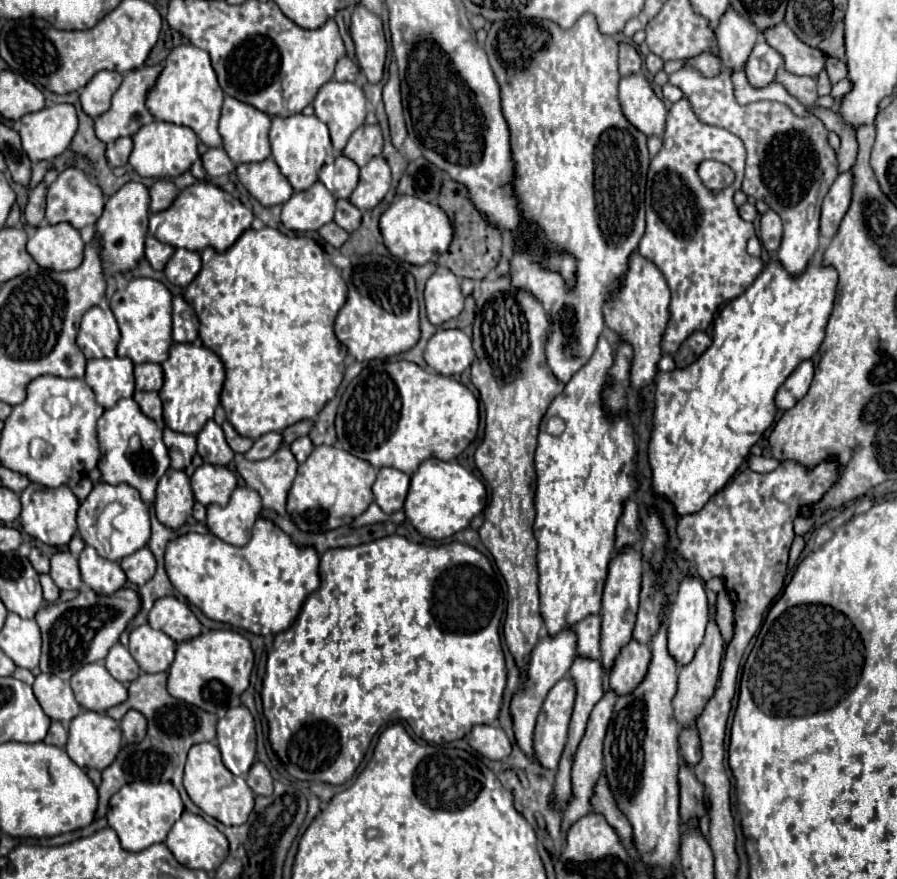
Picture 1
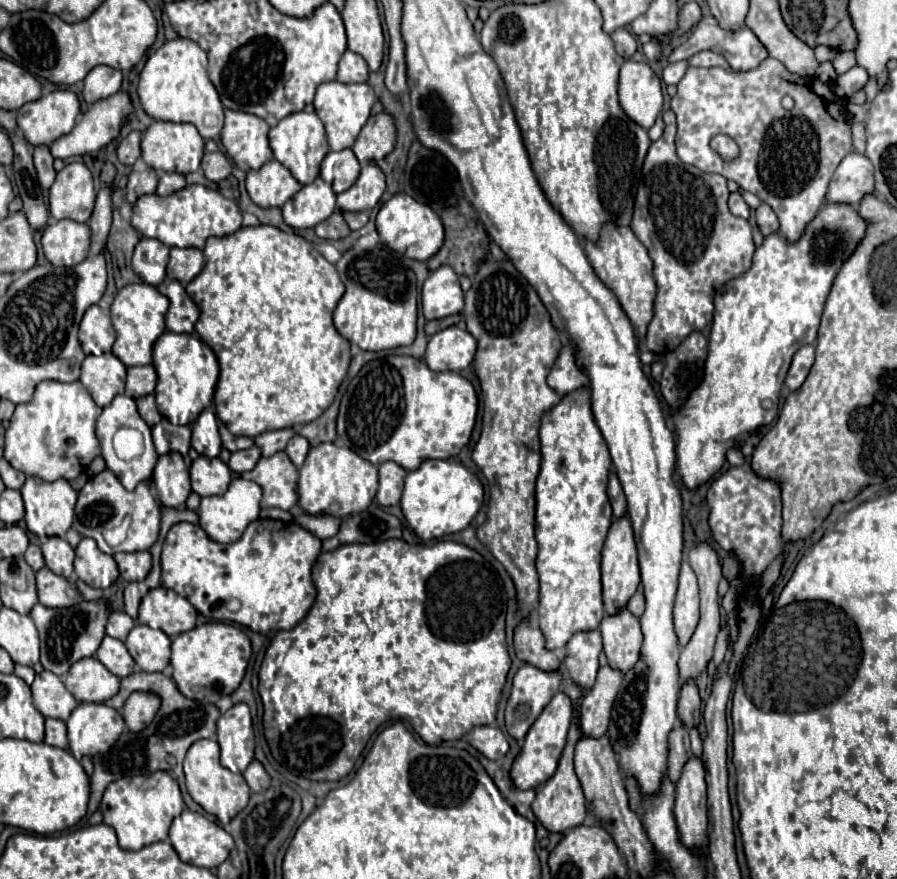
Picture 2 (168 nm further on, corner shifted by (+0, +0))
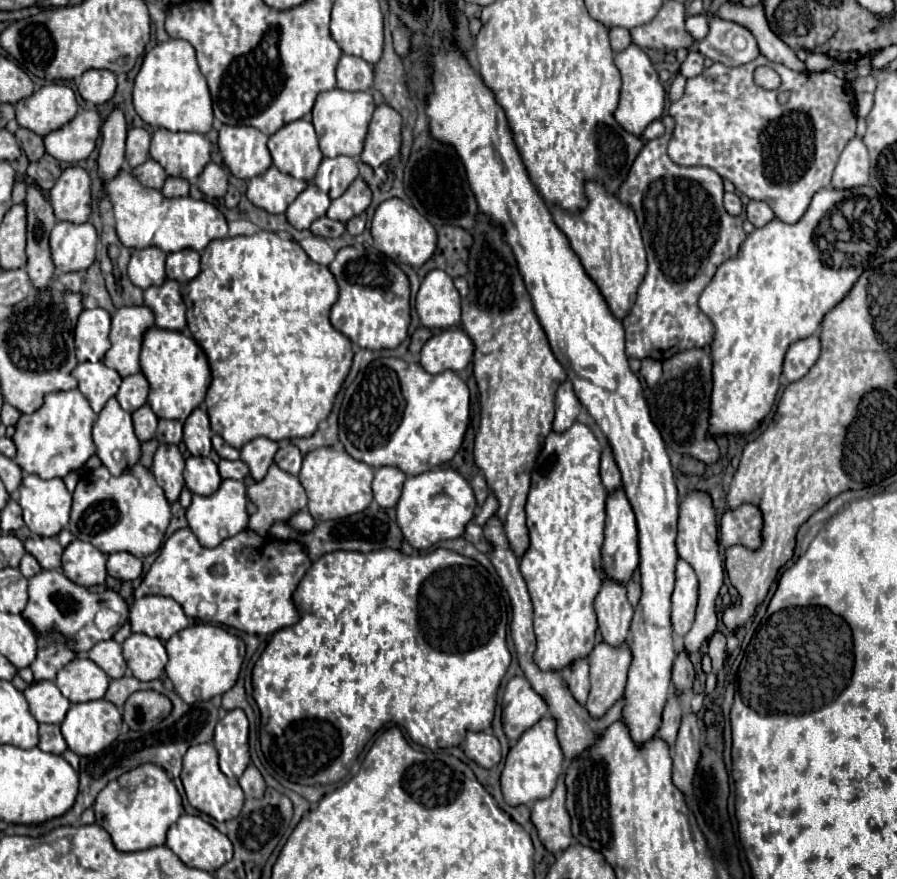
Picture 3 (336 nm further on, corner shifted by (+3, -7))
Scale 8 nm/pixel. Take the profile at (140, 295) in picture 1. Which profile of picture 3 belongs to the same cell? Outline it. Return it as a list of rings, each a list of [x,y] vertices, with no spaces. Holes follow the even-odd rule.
[[[126,305],[120,307],[112,315],[112,329],[110,329],[110,343],[112,347],[108,349],[104,363],[120,373],[120,377],[128,377],[140,371],[140,349],[142,349],[142,339],[148,329],[154,327],[154,313],[146,305]]]

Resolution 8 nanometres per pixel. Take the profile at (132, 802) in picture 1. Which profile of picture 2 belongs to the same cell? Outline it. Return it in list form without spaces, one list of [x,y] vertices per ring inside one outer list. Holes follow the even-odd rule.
[[[155,772],[151,776],[127,776],[109,784],[101,800],[103,822],[117,832],[119,846],[123,850],[141,850],[159,840],[167,840],[169,826],[177,814],[181,814],[185,802],[181,798],[179,784],[167,772]]]

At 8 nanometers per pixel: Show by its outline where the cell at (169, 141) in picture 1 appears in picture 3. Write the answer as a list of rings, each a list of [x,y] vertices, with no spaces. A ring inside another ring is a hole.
[[[158,129],[152,135],[150,157],[164,167],[166,175],[194,183],[210,161],[210,141],[200,133],[172,133],[168,129]]]

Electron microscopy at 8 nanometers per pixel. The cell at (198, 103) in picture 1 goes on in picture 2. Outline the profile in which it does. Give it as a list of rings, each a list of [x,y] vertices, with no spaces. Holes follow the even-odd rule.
[[[189,38],[167,40],[147,58],[137,94],[143,110],[155,120],[191,122],[203,138],[213,138],[223,128],[223,104],[207,76],[207,54]]]

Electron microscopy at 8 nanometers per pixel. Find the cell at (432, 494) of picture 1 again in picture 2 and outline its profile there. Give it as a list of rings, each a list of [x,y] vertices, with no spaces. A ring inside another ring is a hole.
[[[425,460],[405,478],[401,510],[421,540],[435,540],[461,532],[471,524],[483,504],[483,486],[475,474],[453,460]]]

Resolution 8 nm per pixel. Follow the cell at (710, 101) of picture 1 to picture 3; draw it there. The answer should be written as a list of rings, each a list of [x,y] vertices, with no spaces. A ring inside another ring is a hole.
[[[766,57],[754,59],[754,63],[746,63],[742,67],[726,67],[722,63],[714,63],[706,67],[700,75],[686,81],[686,89],[682,99],[674,101],[670,105],[670,115],[676,121],[672,139],[668,143],[668,155],[676,165],[682,167],[708,167],[714,169],[722,179],[728,179],[734,183],[738,191],[748,195],[756,201],[766,201],[776,219],[794,225],[802,219],[806,213],[812,197],[830,185],[832,171],[838,163],[838,157],[846,143],[854,137],[856,131],[856,117],[852,111],[854,95],[852,85],[848,85],[844,79],[838,79],[834,73],[796,73],[780,63],[772,63]],[[760,65],[772,67],[780,79],[782,85],[776,91],[768,91],[760,87],[754,81],[754,69]],[[778,91],[790,91],[790,99],[786,105],[780,105],[776,101]],[[764,159],[770,163],[770,171],[764,177]]]

